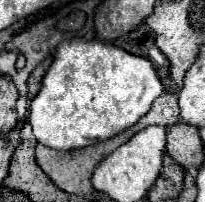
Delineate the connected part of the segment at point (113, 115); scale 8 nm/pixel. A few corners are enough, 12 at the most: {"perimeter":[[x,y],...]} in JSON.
{"perimeter":[[63,40],[31,100],[37,142],[73,150],[133,126],[153,64]]}

